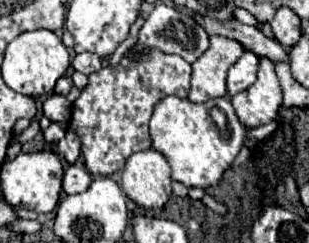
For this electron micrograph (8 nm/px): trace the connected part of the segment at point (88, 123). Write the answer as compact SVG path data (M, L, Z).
M133 47L125 51L119 65L101 67L99 71L91 73L81 97L73 103L69 129L79 135L85 167L93 175L113 175L125 167L125 161L133 153L151 149L147 123L157 101L167 95L177 95L181 99L189 95L191 65L183 57L161 53L159 49L145 53L145 57L131 57Z

